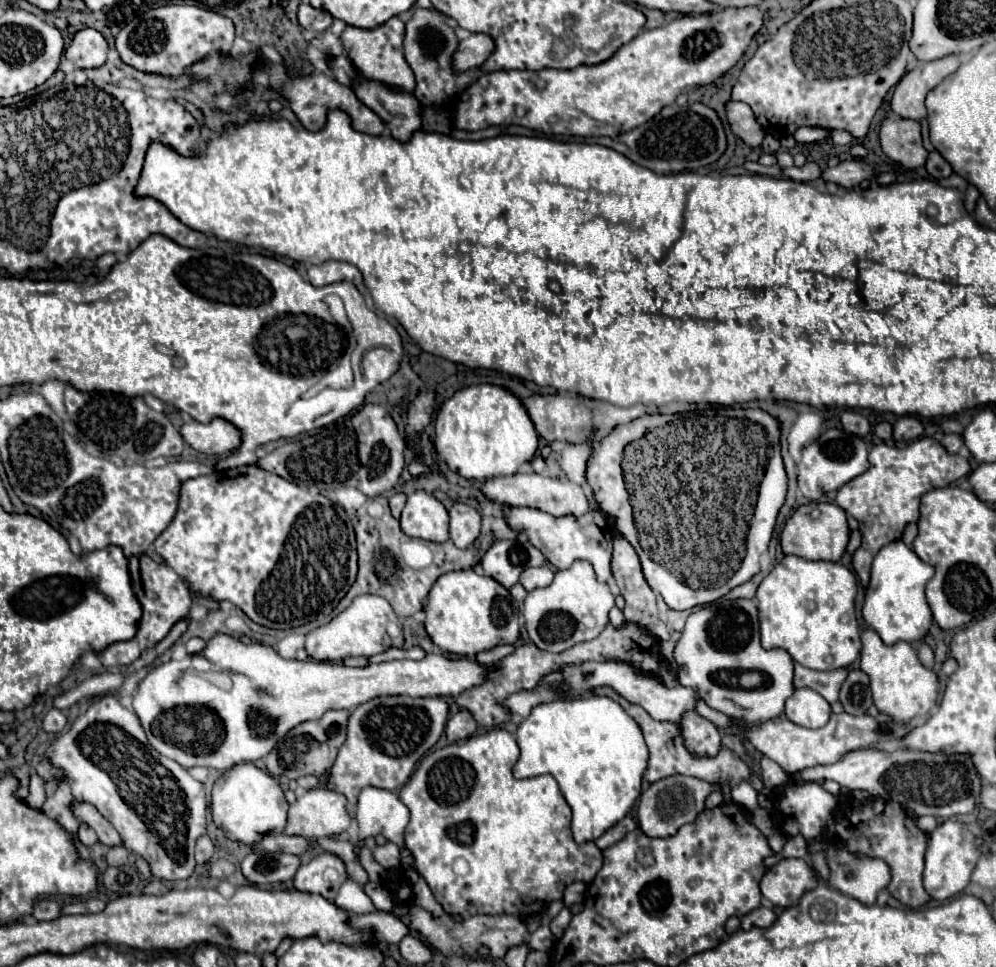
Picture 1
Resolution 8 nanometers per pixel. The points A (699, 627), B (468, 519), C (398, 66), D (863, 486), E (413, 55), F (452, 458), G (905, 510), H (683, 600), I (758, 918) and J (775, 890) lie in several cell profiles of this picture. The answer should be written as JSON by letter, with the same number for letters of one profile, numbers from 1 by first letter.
{"A":1,"B":2,"C":3,"D":4,"E":5,"F":6,"G":4,"H":7,"I":8,"J":9}

